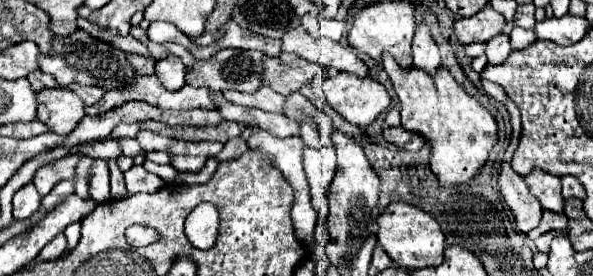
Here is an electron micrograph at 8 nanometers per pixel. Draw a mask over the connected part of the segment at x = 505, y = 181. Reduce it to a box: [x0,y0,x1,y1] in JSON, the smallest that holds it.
[498,146,542,233]

